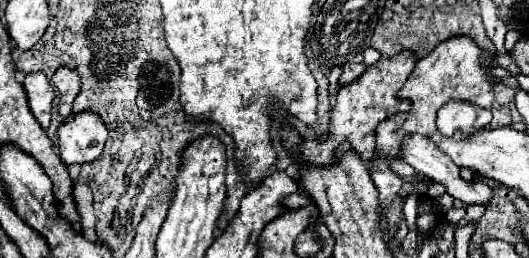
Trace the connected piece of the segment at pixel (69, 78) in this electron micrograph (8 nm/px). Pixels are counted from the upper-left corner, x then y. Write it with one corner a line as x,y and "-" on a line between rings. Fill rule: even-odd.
59,67
57,73
51,77
51,83
55,85
55,89
59,91
59,113
63,117
71,115
71,105
73,99
79,93
79,75
75,75
73,69
67,67

